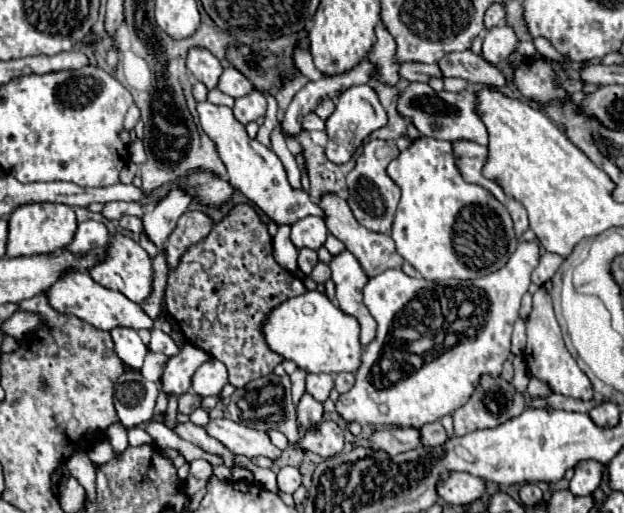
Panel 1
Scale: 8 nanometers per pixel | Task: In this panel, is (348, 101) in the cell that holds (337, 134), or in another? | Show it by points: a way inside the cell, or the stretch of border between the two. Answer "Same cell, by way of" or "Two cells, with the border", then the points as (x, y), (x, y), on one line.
Same cell, by way of (344, 119)

